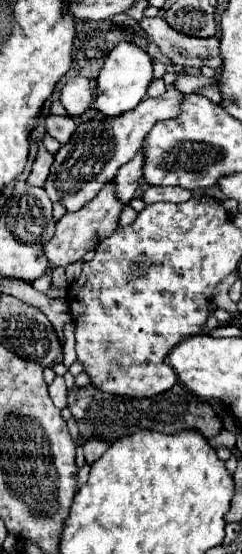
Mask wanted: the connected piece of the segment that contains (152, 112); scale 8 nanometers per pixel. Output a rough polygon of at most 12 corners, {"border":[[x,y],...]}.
{"border":[[170,85],[120,117],[78,121],[44,185],[82,209],[180,113]]}

